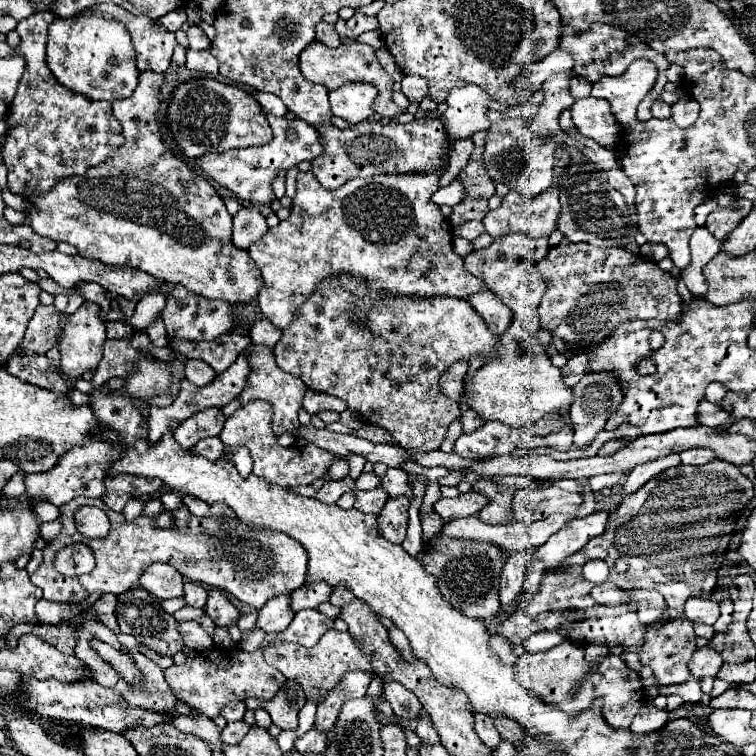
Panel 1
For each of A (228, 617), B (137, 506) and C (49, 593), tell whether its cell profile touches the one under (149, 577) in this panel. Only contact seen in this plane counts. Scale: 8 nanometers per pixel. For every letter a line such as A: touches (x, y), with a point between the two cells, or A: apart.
A: apart
B: apart
C: touches (163, 562)

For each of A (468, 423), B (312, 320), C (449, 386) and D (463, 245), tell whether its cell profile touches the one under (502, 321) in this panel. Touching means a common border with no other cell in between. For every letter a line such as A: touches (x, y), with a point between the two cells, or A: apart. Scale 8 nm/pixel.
A: apart
B: touches (482, 317)
C: apart
D: apart

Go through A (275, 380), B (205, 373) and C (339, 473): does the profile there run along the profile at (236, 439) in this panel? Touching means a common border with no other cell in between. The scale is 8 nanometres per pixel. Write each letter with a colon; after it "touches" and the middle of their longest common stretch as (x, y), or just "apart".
A: touches (271, 408)
B: apart
C: touches (331, 465)

